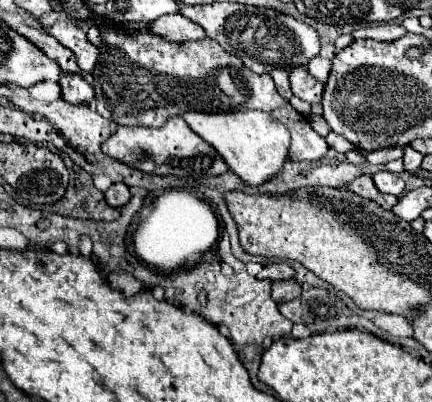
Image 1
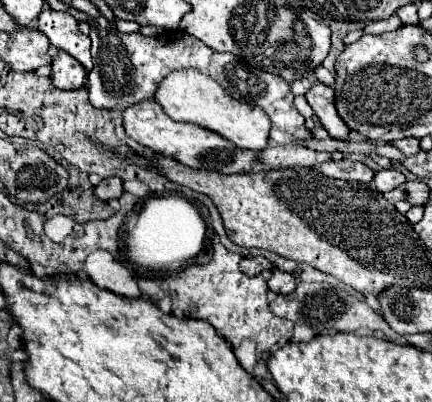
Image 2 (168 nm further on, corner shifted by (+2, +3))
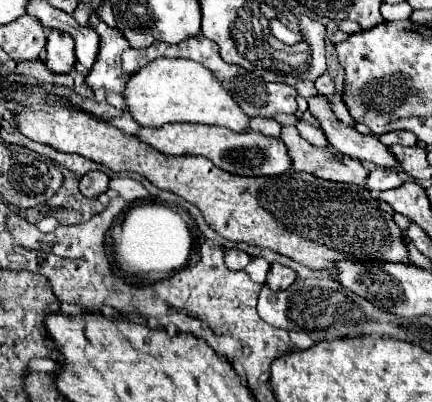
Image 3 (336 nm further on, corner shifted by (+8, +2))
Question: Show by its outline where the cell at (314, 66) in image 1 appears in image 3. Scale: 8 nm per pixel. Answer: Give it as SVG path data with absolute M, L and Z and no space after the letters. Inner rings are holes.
M322 74L318 80L316 80L316 88L322 96L332 96L334 94L334 82L328 74Z

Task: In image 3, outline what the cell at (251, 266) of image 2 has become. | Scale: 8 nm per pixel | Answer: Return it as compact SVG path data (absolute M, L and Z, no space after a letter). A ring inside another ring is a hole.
M230 248L230 250L224 250L224 260L226 260L226 266L230 270L244 270L246 264L250 262L250 256L242 250L236 250L236 248Z

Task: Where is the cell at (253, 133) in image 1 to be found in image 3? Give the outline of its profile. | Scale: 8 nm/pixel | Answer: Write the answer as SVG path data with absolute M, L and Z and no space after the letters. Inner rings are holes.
M156 58L132 74L122 94L130 116L152 128L162 128L170 122L194 122L224 126L234 132L248 130L248 116L240 110L234 98L220 86L220 80L202 64L184 58Z

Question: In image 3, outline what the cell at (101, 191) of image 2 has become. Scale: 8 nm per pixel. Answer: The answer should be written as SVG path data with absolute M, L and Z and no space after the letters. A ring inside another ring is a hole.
M90 172L90 174L84 174L84 176L80 178L78 188L80 188L80 192L82 192L84 196L96 198L98 194L102 194L102 192L108 190L108 180L110 180L110 178L108 178L104 172Z

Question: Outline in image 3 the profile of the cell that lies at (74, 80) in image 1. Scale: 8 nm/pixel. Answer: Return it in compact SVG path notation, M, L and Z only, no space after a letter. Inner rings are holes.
M50 30L48 42L46 42L46 54L48 54L46 56L46 66L52 72L58 72L58 74L68 72L76 64L76 58L74 58L74 42L64 32Z

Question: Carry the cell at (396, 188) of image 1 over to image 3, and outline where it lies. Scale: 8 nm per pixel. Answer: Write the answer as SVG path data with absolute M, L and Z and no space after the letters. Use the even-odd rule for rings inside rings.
M374 168L368 174L368 188L370 190L390 190L390 188L398 188L402 184L402 178L396 172L384 170L384 168Z

